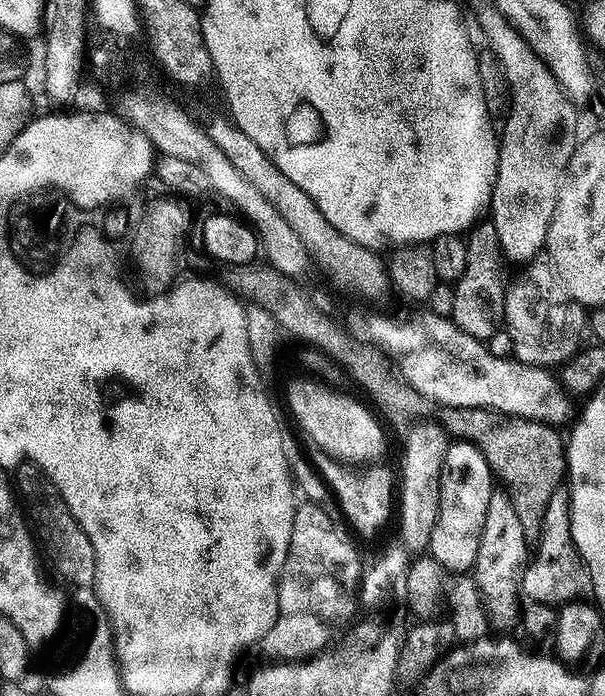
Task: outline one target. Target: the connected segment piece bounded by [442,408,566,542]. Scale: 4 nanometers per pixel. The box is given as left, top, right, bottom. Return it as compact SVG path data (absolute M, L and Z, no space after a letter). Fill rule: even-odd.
M448 408L444 412L442 427L449 437L456 440L467 440L486 458L493 477L502 483L503 491L507 492L510 502L514 502L514 510L518 514L518 522L522 522L522 534L530 542L540 538L542 522L546 518L546 506L550 506L550 498L555 492L561 491L566 480L566 440L559 436L557 429L540 420L527 420L521 416L507 416L505 412L495 412L490 408Z

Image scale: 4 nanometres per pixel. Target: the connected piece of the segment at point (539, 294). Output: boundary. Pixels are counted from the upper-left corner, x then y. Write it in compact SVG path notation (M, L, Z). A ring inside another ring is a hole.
M541 260L526 265L516 281L507 285L503 327L510 334L515 359L523 364L560 366L582 348L580 335L586 332L586 308L557 281L551 263Z

